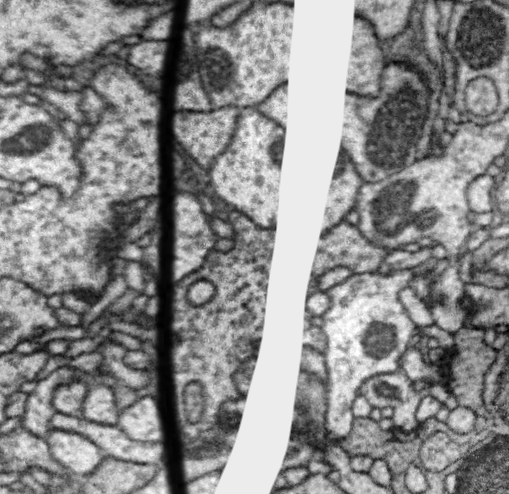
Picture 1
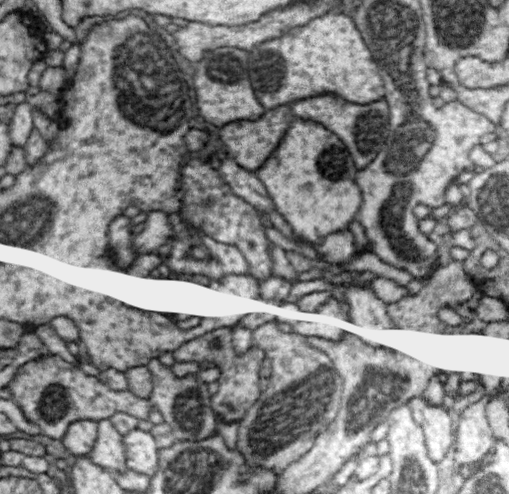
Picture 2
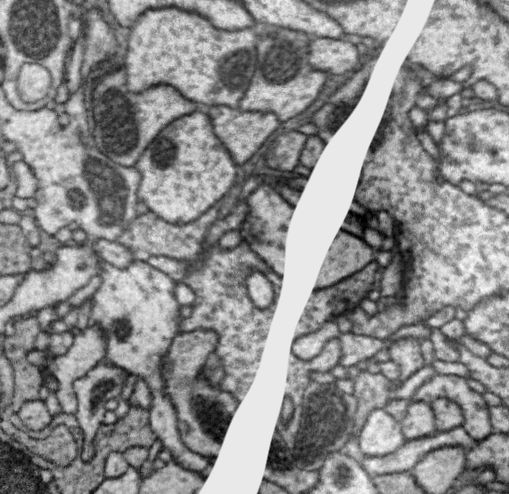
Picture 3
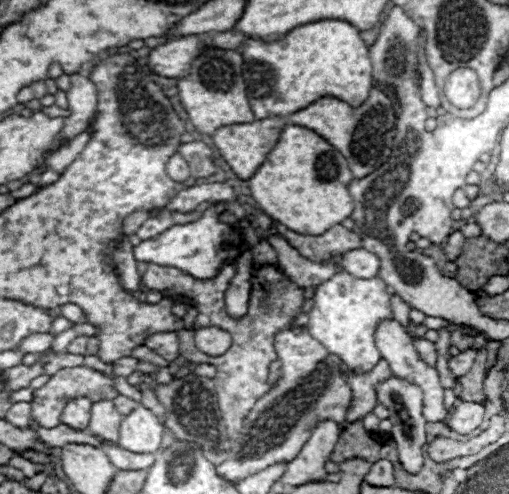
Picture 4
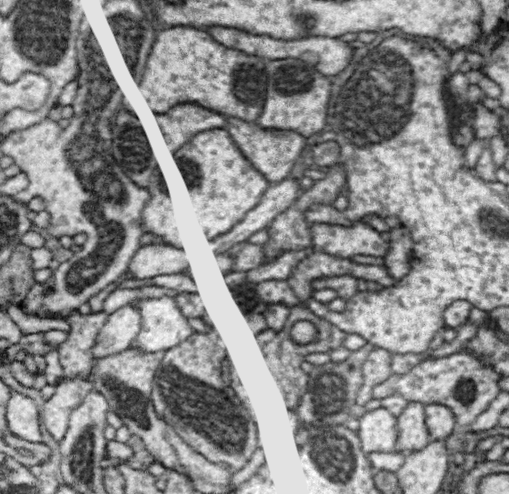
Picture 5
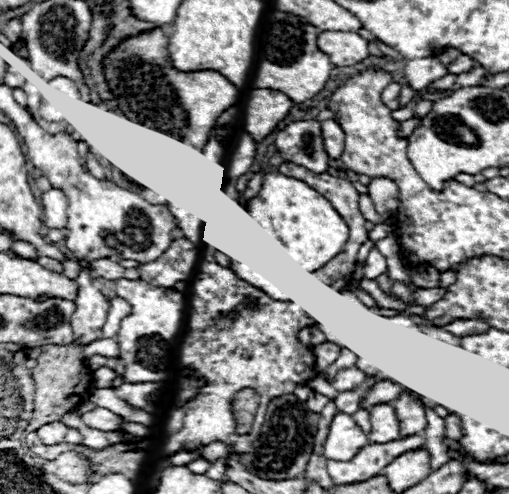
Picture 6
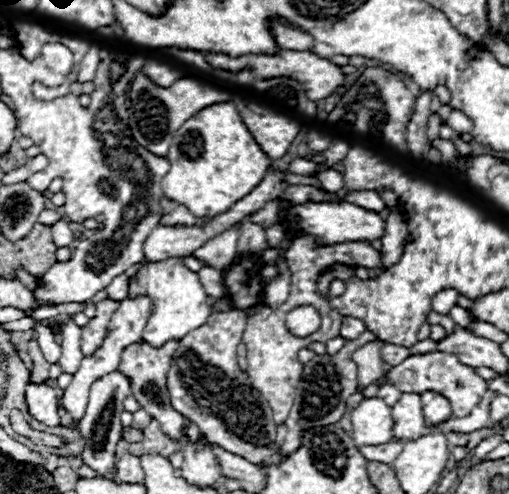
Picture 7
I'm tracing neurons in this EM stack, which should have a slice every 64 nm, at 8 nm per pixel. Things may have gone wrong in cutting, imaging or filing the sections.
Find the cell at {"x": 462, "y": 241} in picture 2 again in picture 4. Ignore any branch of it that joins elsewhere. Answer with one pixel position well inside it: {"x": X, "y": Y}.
{"x": 452, "y": 248}

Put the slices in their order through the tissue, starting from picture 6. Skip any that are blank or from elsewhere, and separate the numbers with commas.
6, 1, 3, 4, 7, 5, 2

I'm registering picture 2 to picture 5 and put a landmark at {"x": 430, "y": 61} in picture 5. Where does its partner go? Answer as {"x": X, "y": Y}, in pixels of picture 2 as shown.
{"x": 97, "y": 45}

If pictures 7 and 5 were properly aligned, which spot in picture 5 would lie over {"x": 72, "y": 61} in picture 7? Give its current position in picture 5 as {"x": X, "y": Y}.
{"x": 51, "y": 89}

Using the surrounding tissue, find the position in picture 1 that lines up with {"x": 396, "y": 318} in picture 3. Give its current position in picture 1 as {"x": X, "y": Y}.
{"x": 125, "y": 310}

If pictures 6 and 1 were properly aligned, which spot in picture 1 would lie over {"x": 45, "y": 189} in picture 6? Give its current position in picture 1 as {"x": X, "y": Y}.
{"x": 488, "y": 173}

